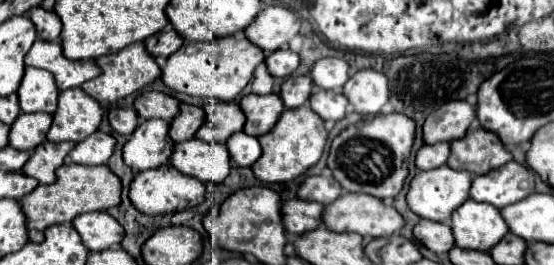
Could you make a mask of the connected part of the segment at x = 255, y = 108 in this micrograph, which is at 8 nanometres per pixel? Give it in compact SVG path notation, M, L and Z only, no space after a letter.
M247 94L241 98L241 108L247 116L245 132L255 138L271 132L275 122L279 120L281 112L285 110L285 106L277 94L265 94L265 96Z

